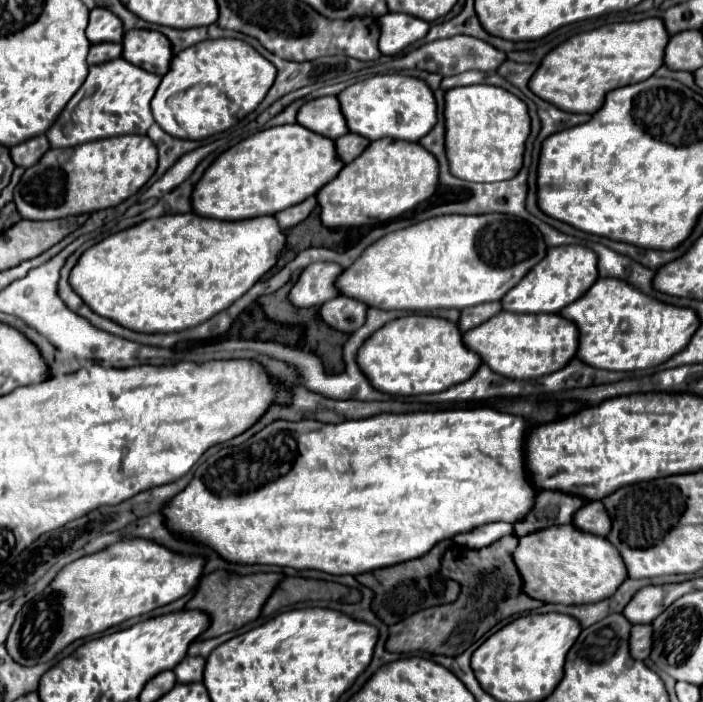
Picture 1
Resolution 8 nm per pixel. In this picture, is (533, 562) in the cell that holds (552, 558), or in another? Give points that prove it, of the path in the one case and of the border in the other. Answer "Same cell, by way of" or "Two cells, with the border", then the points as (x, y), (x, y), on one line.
Same cell, by way of (542, 559)

